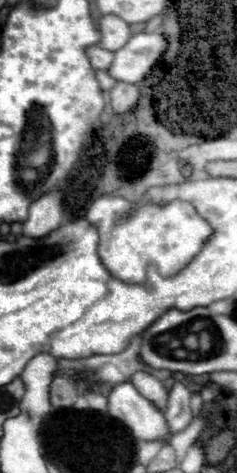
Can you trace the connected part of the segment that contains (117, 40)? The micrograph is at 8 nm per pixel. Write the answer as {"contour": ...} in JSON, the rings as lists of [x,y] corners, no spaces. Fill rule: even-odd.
{"contour":[[[102,16],[98,20],[98,26],[100,26],[100,32],[102,32],[100,46],[108,48],[110,52],[120,50],[132,36],[130,26],[124,24],[124,20],[120,20],[118,16]]]}

